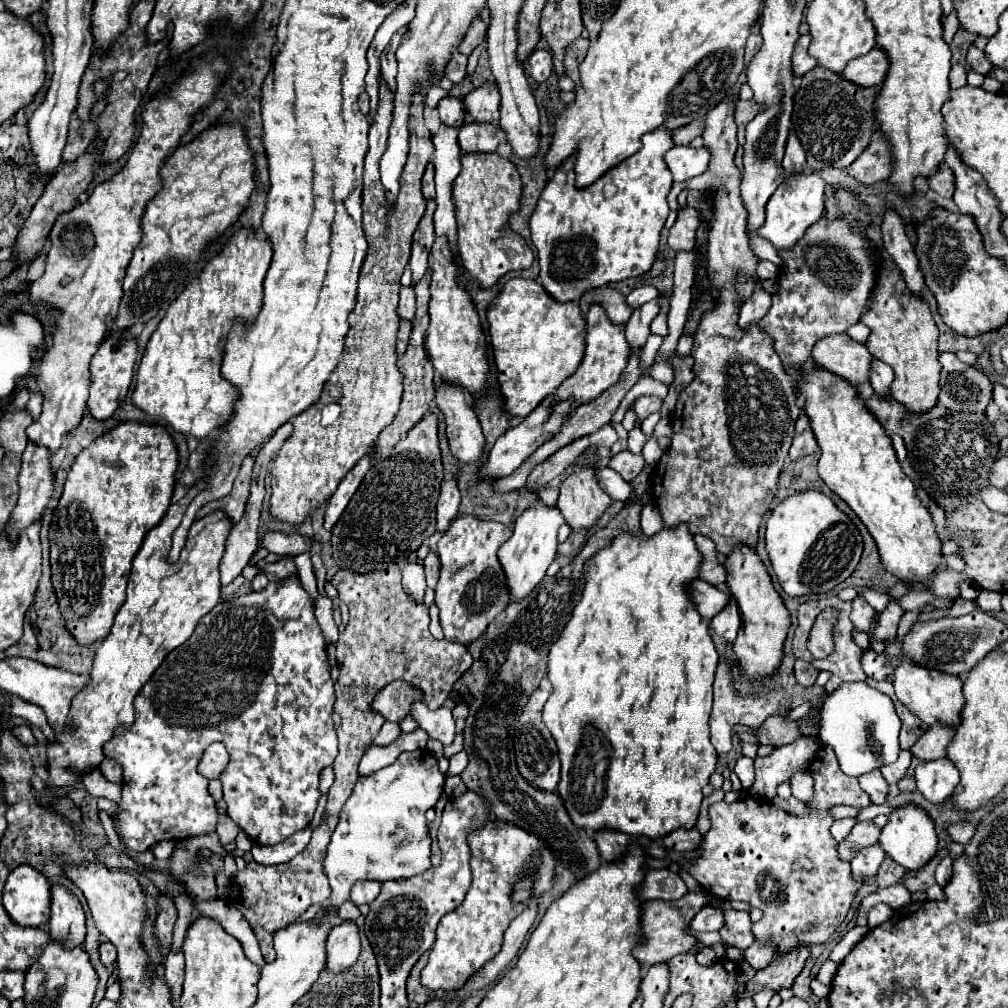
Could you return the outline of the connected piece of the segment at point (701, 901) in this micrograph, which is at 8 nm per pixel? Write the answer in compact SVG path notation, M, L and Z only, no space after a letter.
M703 889L699 891L689 891L677 901L643 901L641 905L641 933L643 933L643 943L635 945L633 957L639 963L645 965L655 965L655 963L667 963L671 957L679 953L687 953L695 949L695 939L685 933L689 929L689 921L697 915L697 911L707 905L707 893Z

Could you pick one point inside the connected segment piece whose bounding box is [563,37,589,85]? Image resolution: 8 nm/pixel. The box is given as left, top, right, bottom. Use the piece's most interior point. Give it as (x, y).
(576, 51)

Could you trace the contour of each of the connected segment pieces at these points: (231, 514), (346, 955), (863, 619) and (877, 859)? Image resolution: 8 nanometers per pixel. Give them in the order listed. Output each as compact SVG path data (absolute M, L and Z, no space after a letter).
M245 459L245 461L241 463L239 475L237 475L237 479L235 479L235 483L233 483L233 491L231 491L227 497L223 497L223 501L213 501L213 503L201 507L201 509L197 511L197 519L201 519L203 515L213 513L213 511L217 509L217 511L223 511L223 513L229 517L231 525L237 525L239 519L243 517L243 511L245 511L253 463L255 463L253 459Z
M343 921L335 925L329 931L327 937L327 969L333 973L341 973L343 969L349 969L355 965L359 957L361 941L359 941L359 929L353 921Z
M855 597L855 599L851 601L851 605L853 605L853 611L851 611L851 623L853 623L857 629L867 631L869 625L871 625L873 615L877 615L875 609L873 609L867 601L863 601L861 597Z
M875 843L871 847L863 847L863 849L855 851L855 855L851 857L853 873L857 877L863 877L865 881L869 881L871 877L875 877L883 859L885 859L885 851L881 849L879 843Z

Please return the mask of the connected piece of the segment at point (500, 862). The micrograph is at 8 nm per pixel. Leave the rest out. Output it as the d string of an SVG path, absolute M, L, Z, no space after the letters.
M487 821L483 829L469 835L469 847L473 871L471 889L465 901L451 913L443 915L437 925L437 939L429 953L429 963L421 971L421 985L429 991L449 993L461 989L469 981L469 977L473 977L479 969L485 967L487 961L491 961L499 953L505 929L527 907L527 901L541 897L553 885L555 855L551 853L551 849L547 849L547 845L543 845L543 841L539 841L539 837L531 837L531 833L519 829L517 825L503 825L503 821Z

